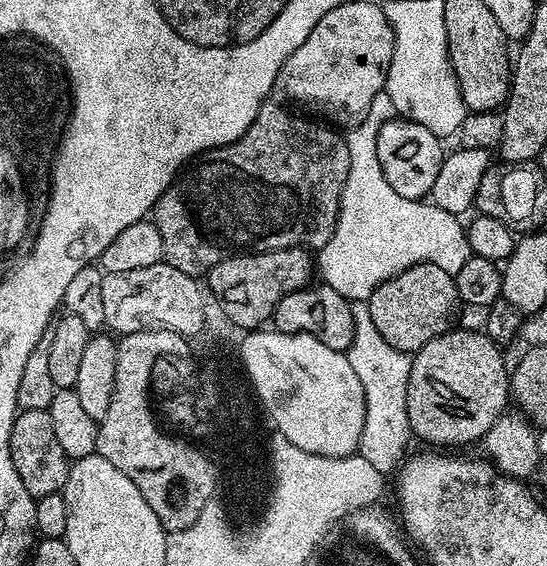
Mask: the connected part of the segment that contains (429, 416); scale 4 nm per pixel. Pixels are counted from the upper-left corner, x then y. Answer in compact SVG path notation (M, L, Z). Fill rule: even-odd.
M451 329L445 331L440 337L436 337L432 341L428 341L428 345L424 345L419 351L413 352L410 360L410 372L408 373L408 397L406 398L406 408L408 409L408 421L410 422L410 430L415 436L418 435L426 443L435 443L435 448L450 449L446 447L462 447L465 443L477 444L492 429L492 425L507 410L506 402L511 402L510 394L510 371L508 363L506 367L506 359L502 356L503 348L499 344L494 343L481 330L478 331L457 331Z

